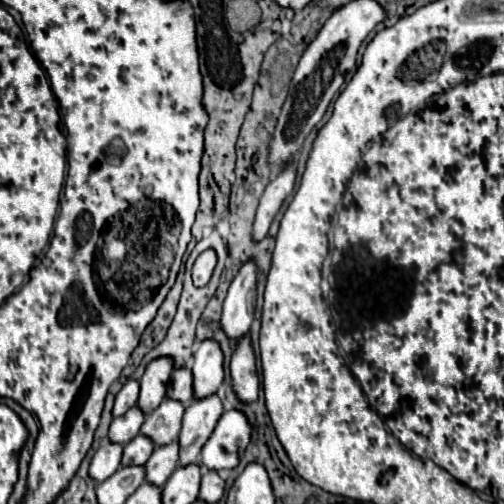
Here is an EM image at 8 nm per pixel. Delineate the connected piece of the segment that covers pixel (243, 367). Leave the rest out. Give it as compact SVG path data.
M244 335L238 339L230 361L230 371L232 371L232 383L234 383L236 395L248 403L256 401L260 381L256 373L256 357L254 357L250 335Z

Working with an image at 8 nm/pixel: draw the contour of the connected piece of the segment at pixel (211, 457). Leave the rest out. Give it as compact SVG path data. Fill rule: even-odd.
M226 411L206 445L202 447L202 465L214 471L220 469L234 469L252 439L252 425L248 417L238 411Z

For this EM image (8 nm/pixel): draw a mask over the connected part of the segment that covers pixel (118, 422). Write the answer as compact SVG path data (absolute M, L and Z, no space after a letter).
M134 405L128 413L124 413L122 417L116 417L116 419L112 421L110 433L108 433L110 441L122 443L122 445L128 443L130 439L134 439L134 437L140 433L140 427L142 427L144 419L146 419L144 411L142 411L138 405Z

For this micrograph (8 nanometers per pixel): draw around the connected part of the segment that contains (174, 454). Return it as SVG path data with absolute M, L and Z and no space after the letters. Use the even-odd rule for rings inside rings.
M178 441L156 447L150 459L146 461L146 481L154 485L164 485L180 463L178 453L180 453Z

